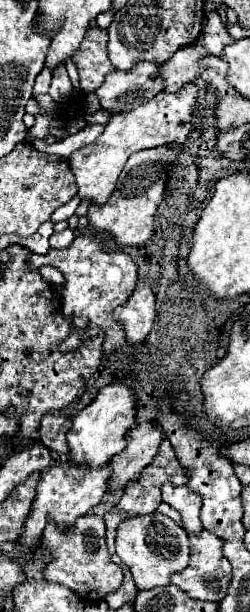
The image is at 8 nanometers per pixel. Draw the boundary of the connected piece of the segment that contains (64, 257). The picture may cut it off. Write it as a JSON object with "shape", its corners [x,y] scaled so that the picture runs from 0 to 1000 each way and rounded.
{"shape":[[[332,382],[308,386],[260,408],[196,408],[188,418],[124,415],[116,435],[156,438],[156,431],[204,431],[236,438],[264,458],[244,508],[292,520],[292,542],[244,562],[244,572],[300,572],[340,552],[388,549],[404,539],[420,542],[412,575],[428,582],[500,562],[500,536],[452,520],[452,507],[508,493],[548,464],[548,435],[500,408],[428,405],[404,389]]]}

